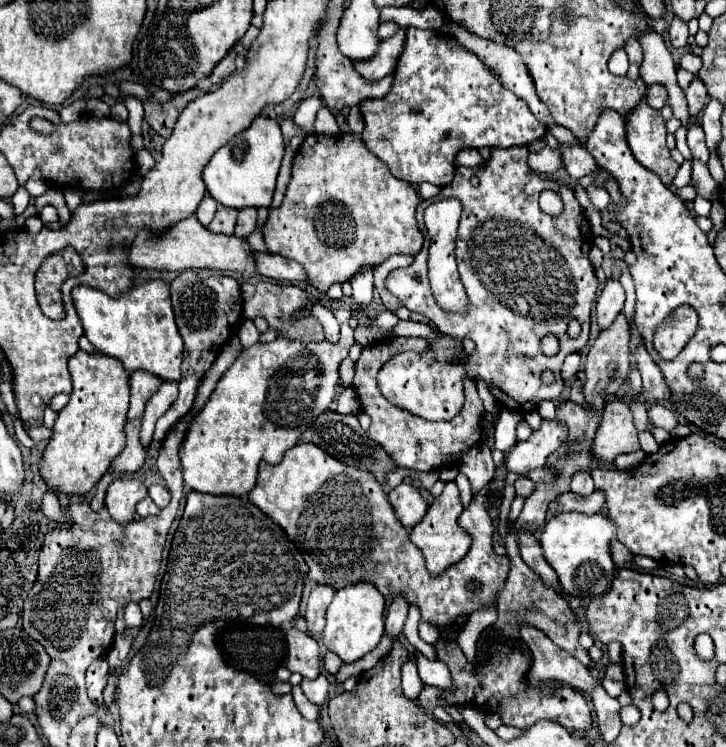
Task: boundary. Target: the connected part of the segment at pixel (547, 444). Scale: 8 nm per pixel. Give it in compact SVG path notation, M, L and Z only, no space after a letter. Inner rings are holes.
M554 418L554 420L542 420L542 426L532 432L532 436L526 442L518 442L506 456L506 468L510 472L526 474L534 468L540 468L546 464L548 456L558 450L560 444L568 440L568 426Z

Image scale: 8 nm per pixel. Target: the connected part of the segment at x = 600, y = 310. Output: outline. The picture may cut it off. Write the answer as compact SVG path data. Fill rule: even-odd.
M608 280L608 284L604 286L598 302L596 302L596 316L598 316L598 328L606 330L608 324L612 324L612 320L620 314L622 306L624 306L624 288L620 286L620 282L616 280Z

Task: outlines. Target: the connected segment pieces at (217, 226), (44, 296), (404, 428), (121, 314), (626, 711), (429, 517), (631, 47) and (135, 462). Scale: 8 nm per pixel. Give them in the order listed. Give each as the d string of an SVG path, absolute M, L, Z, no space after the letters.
M220 206L210 222L210 230L212 232L224 232L224 234L232 234L234 232L234 226L236 226L236 216L238 216L238 210L236 208L226 208L226 206Z
M74 248L52 254L38 270L35 279L35 290L39 306L48 318L64 318L60 284L64 278L80 274L84 270L82 260Z
M396 336L392 340L382 340L378 344L366 346L362 350L358 362L356 362L354 390L358 394L362 410L372 418L372 424L368 428L368 436L372 436L374 442L378 442L382 448L386 448L386 452L394 458L394 462L400 468L414 468L414 470L426 472L426 470L436 470L436 468L444 468L444 466L458 466L462 456L482 442L484 406L482 406L482 400L478 396L476 382L470 376L464 378L464 398L466 398L466 402L464 402L462 410L452 420L430 422L430 420L424 420L424 418L416 418L408 412L396 410L396 406L392 406L382 396L378 386L374 384L374 376L384 362L388 362L392 356L406 352L406 350L426 352L426 350L430 350L430 342L424 340L424 338Z
M164 280L132 284L130 290L122 292L118 298L110 298L90 286L74 286L72 290L74 308L82 320L84 336L98 352L122 360L128 372L142 368L162 380L178 380L184 346L174 324L174 312L168 298L170 286Z
M628 705L621 708L620 717L624 725L632 726L640 720L641 713L634 705Z
M448 482L444 486L444 492L438 498L434 498L434 502L430 504L426 516L410 530L410 540L422 550L424 560L426 560L426 570L432 572L432 576L438 576L440 572L444 572L446 568L456 564L470 548L470 542L472 542L470 536L456 524L462 510L464 508L460 502L456 482Z
M630 38L630 40L626 42L624 50L626 50L628 60L630 60L630 68L628 68L628 74L626 74L626 76L628 76L630 80L632 80L632 78L636 80L636 78L639 78L639 69L643 61L643 49L636 38Z
M142 418L128 420L126 424L126 448L118 454L118 458L110 464L114 472L136 472L146 456L146 448L140 442L140 426Z

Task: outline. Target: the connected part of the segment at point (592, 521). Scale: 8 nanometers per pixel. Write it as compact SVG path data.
M564 512L546 522L540 536L544 558L556 570L558 580L568 594L598 596L610 588L616 572L616 564L610 554L610 544L612 540L616 540L616 532L618 526L600 512L592 516L580 512Z

